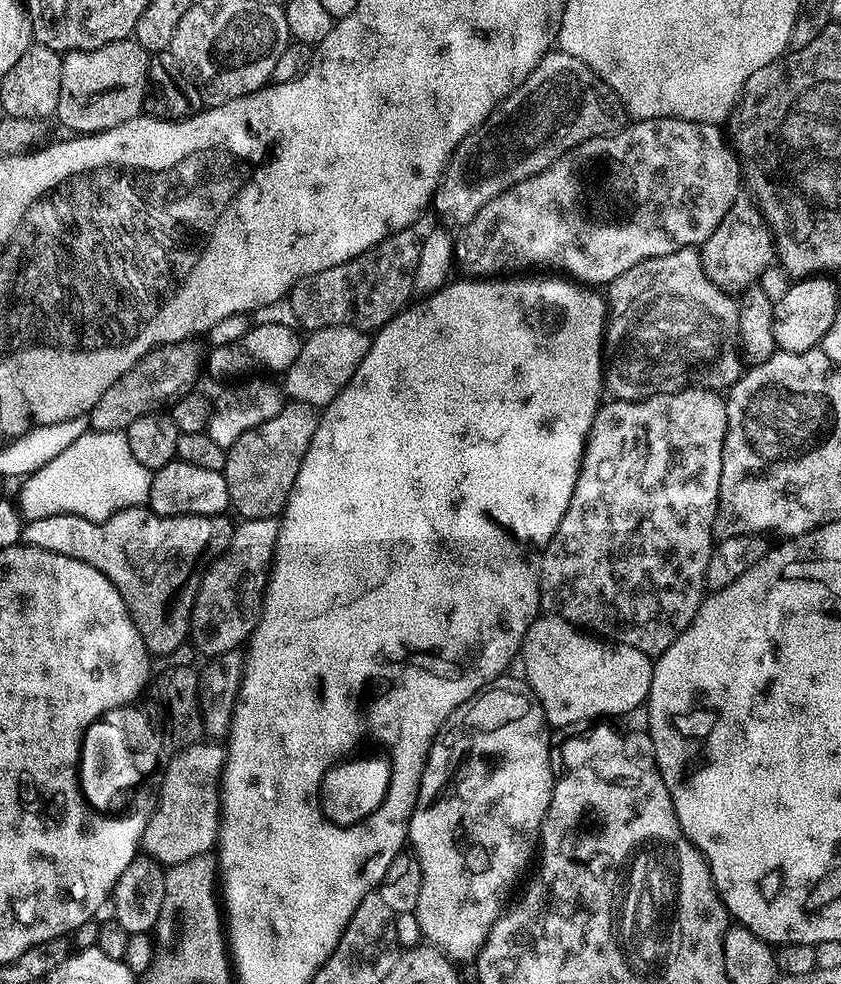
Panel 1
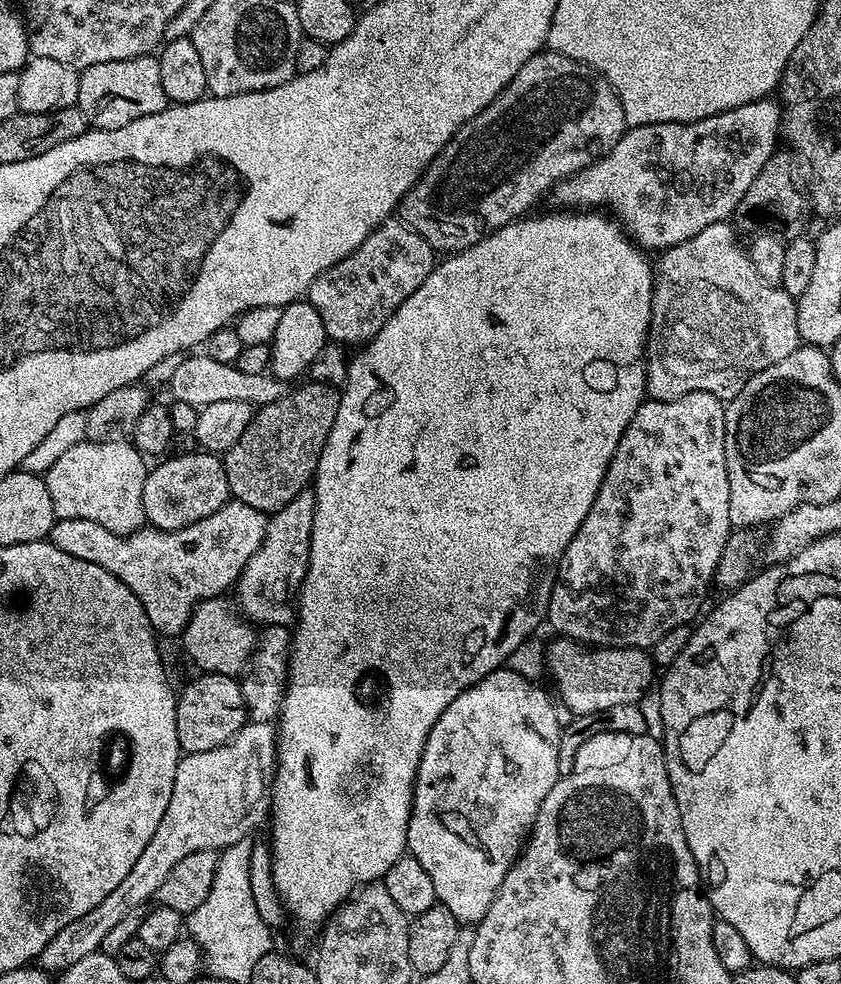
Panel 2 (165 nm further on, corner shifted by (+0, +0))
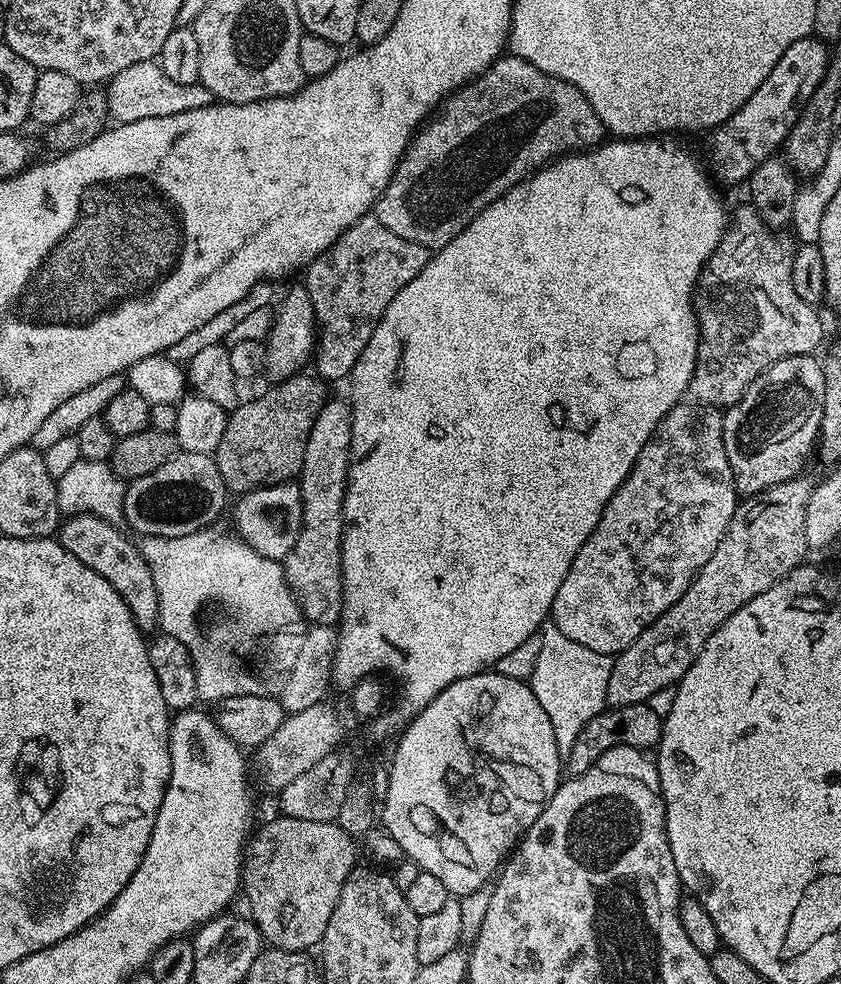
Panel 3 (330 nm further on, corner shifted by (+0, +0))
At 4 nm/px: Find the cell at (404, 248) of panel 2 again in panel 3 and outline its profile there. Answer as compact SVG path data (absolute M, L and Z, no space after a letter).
M375 215L364 216L354 226L345 230L339 238L325 250L322 255L312 261L303 273L302 285L309 292L311 305L316 315L318 339L314 353L315 375L325 382L351 377L352 368L358 362L362 350L370 342L378 322L386 314L386 306L394 302L398 290L406 286L417 274L428 265L429 249L418 242L398 238L394 230L386 230Z

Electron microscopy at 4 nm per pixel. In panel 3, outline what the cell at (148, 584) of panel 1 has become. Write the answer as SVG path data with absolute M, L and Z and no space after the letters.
M296 482L275 484L243 493L236 504L232 520L236 523L235 535L239 536L262 558L284 561L298 542L298 530L302 526L302 494Z

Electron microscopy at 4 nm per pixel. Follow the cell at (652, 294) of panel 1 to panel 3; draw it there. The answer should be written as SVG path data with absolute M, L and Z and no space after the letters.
M745 206L736 212L732 224L727 225L726 231L720 238L720 245L712 252L712 257L704 263L704 268L700 271L698 281L698 295L695 297L694 304L698 309L698 319L700 321L700 349L698 350L698 358L696 359L696 372L692 376L691 395L699 403L710 404L713 408L727 410L733 404L737 404L746 394L746 390L754 383L762 373L765 372L774 362L778 362L782 358L790 358L791 356L806 356L815 353L816 347L824 340L824 324L820 321L820 316L815 307L806 302L802 302L802 298L798 298L798 294L794 291L794 278L792 277L792 253L794 251L794 240L791 235L781 234L779 231L768 227L768 223L756 213L755 208Z

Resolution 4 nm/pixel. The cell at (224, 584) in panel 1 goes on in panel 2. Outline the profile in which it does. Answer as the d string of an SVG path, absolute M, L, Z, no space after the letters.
M305 490L299 492L286 506L282 506L282 510L271 513L262 546L254 550L250 562L246 562L234 585L235 603L249 621L260 626L291 625L295 621L298 604L294 597L304 583L304 575L308 573L315 501L315 491Z

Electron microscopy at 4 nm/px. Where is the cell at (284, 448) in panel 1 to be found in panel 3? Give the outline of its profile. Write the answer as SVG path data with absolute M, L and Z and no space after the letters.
M297 374L285 380L273 383L269 392L256 396L253 400L237 403L231 409L226 431L222 434L222 442L218 442L214 459L224 479L224 487L236 494L253 492L259 488L269 488L275 484L287 484L295 481L302 470L302 458L306 454L306 438L310 438L310 430L329 399L325 381L315 374Z

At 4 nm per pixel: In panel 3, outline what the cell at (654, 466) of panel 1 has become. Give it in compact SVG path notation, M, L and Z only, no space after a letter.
M699 402L675 404L660 420L656 432L642 446L642 454L634 462L622 486L610 498L598 526L578 550L550 613L551 623L556 624L567 638L586 646L598 654L615 657L626 650L694 582L696 575L710 562L710 554L718 550L726 526L738 503L738 493L730 462L724 445L724 417L721 409Z

